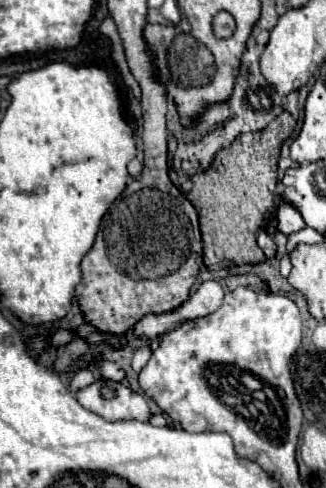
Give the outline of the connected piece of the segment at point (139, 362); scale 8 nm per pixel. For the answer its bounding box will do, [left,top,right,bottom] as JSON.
[131,346,151,372]

